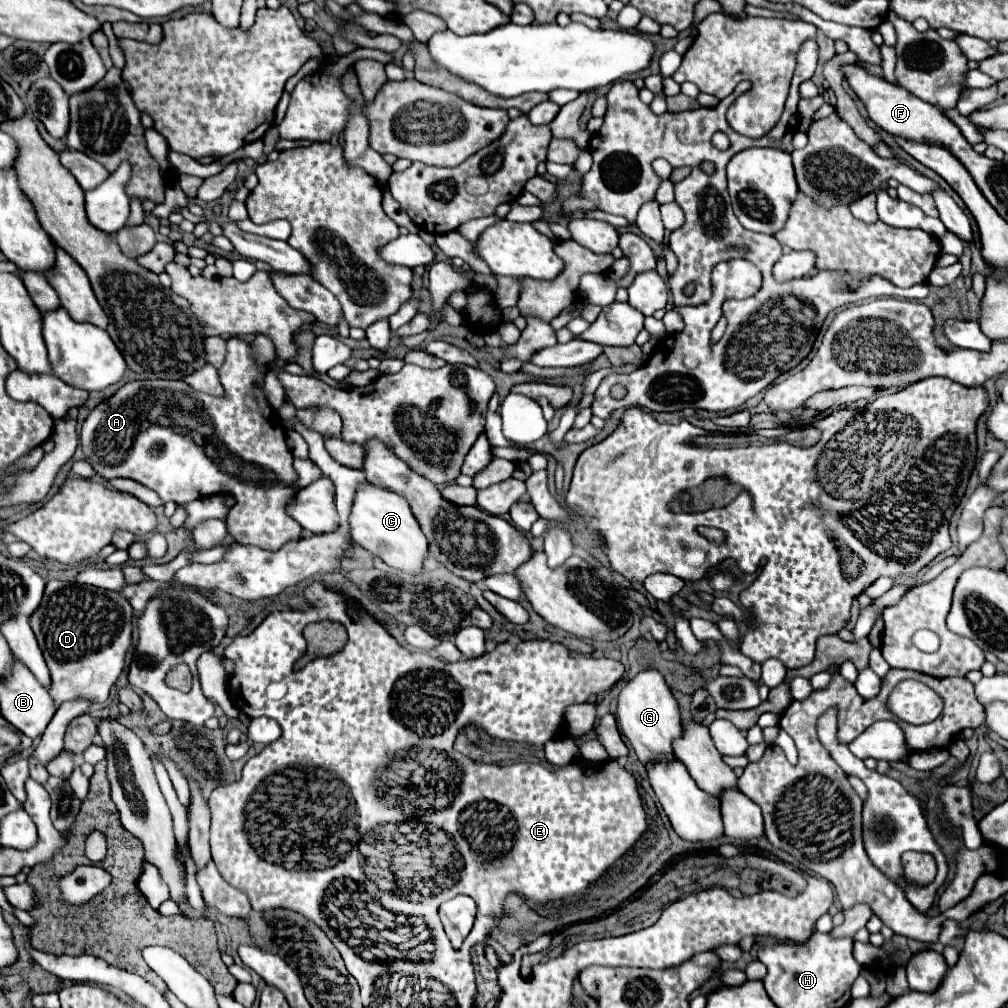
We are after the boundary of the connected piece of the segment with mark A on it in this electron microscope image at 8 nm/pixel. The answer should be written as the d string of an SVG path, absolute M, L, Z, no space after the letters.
M235 336L227 338L227 356L223 366L218 369L218 372L223 388L225 388L225 394L219 396L219 398L213 398L209 394L197 392L187 382L181 382L181 380L131 380L131 382L125 382L111 398L107 398L105 402L97 404L89 412L89 416L85 418L83 428L81 428L81 434L79 434L81 448L83 448L83 452L85 452L87 460L89 460L89 464L93 466L93 470L99 476L103 476L105 480L113 480L113 478L131 478L131 480L137 480L137 482L145 484L147 488L155 490L163 502L175 500L177 504L187 504L187 502L193 502L193 500L197 500L201 496L233 494L236 504L230 509L226 519L229 536L235 542L241 542L245 546L257 546L257 548L263 548L263 550L277 552L287 542L301 540L301 532L303 532L301 524L287 514L287 506L295 500L295 494L297 494L297 488L295 488L295 484L297 484L297 472L293 468L293 454L291 454L291 450L287 448L287 442L285 442L283 422L281 422L281 418L277 416L277 412L273 410L273 406L269 404L269 400L265 396L265 390L263 390L263 382L265 382L263 378L265 378L265 374L263 374L261 366L257 364L255 356L253 356L253 344L249 344L249 342L241 340L241 338L235 338Z

